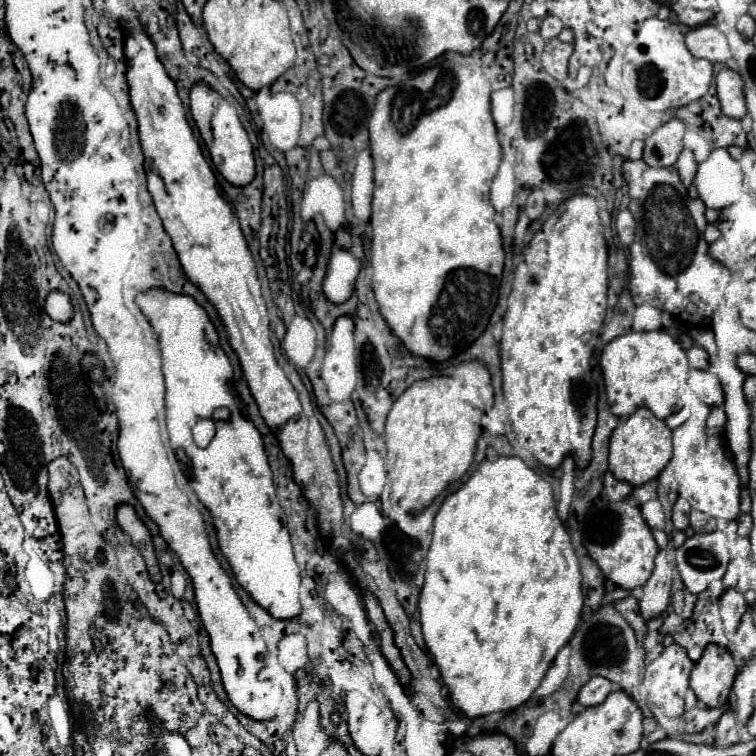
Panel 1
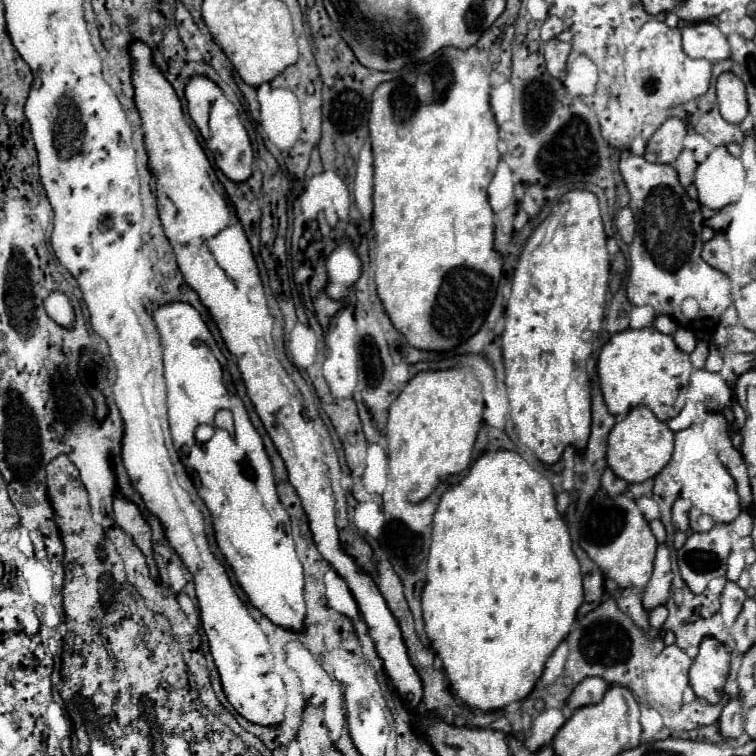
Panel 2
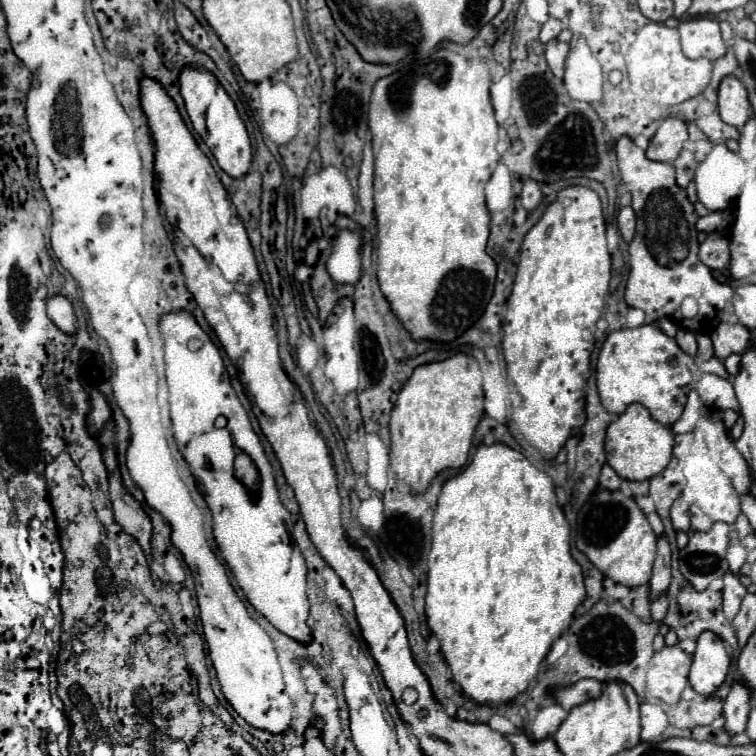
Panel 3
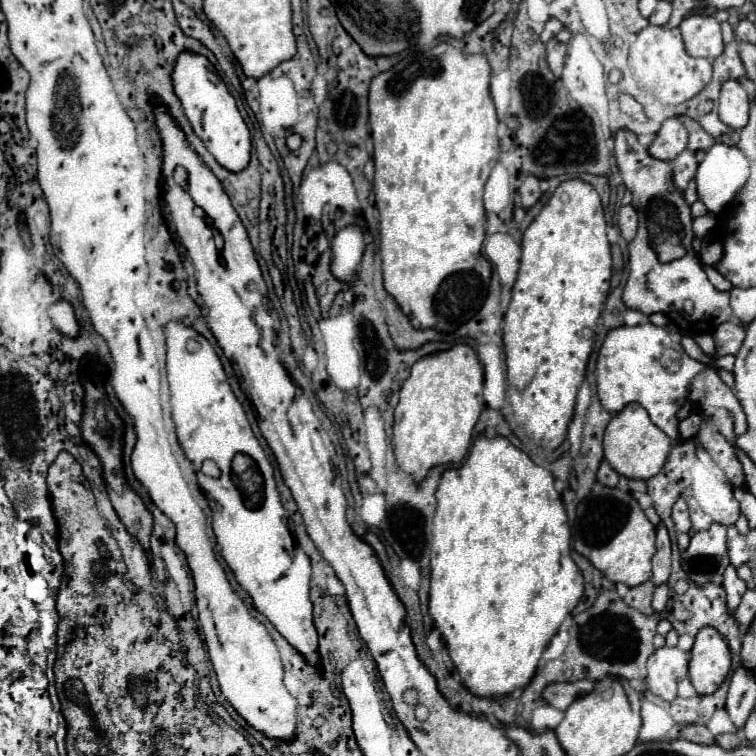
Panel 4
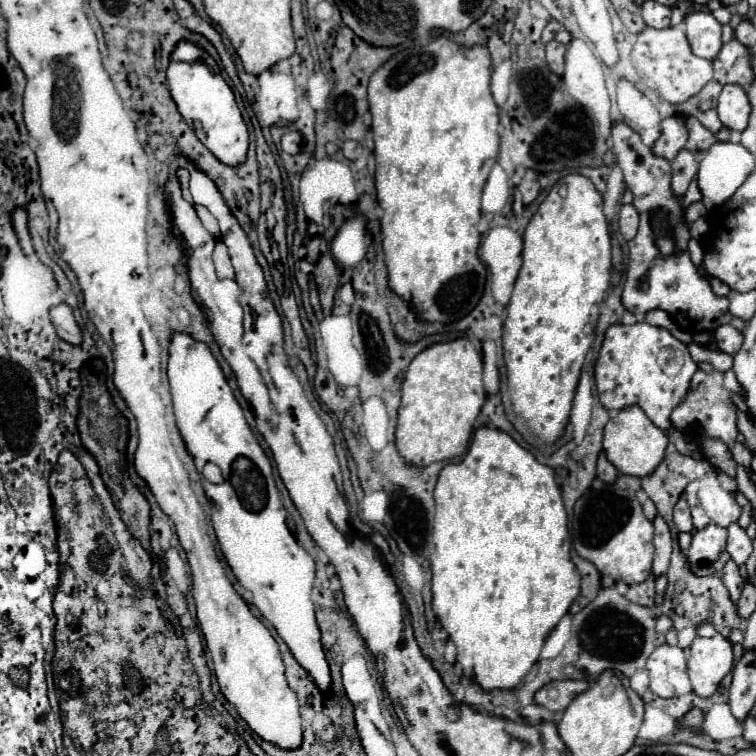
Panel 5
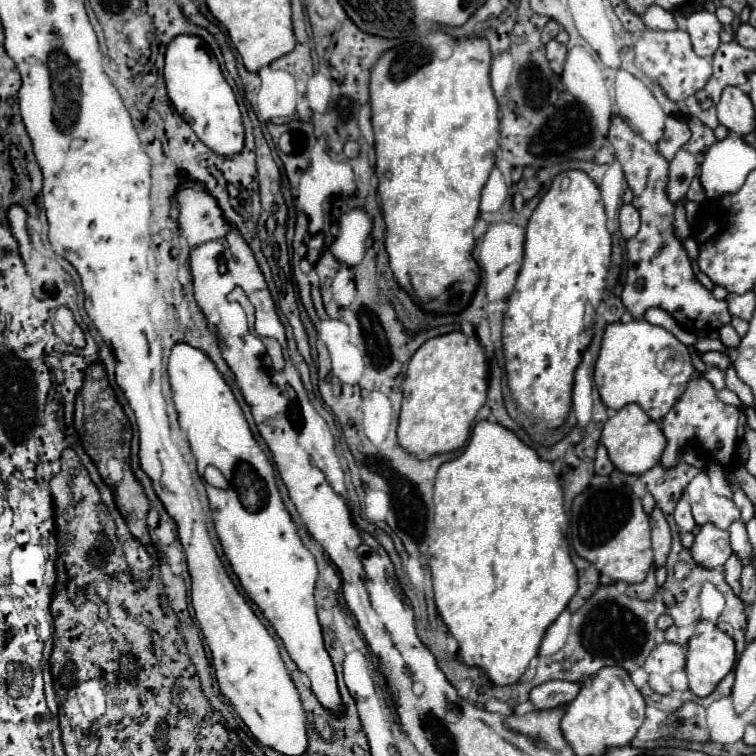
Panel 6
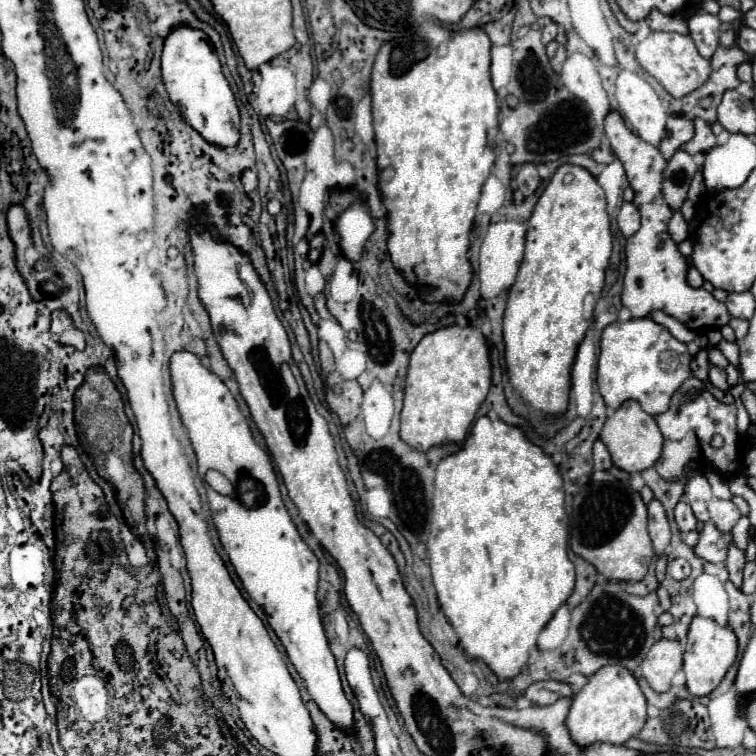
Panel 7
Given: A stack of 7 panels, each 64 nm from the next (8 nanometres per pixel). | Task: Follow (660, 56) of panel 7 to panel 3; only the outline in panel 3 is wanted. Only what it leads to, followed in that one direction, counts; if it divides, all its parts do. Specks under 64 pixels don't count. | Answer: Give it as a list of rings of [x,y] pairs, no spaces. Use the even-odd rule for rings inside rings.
[[[648,22],[638,32],[636,42],[628,48],[626,64],[630,82],[642,92],[644,98],[650,98],[660,106],[676,106],[698,96],[712,78],[712,62],[708,58],[686,58],[680,48],[678,30],[658,22]]]

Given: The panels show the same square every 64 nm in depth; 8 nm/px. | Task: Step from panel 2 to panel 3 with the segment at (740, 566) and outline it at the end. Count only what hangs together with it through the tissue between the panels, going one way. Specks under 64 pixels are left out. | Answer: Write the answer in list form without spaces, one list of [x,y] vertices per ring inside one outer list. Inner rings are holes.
[[[732,530],[730,532],[730,546],[728,546],[728,564],[730,564],[730,570],[734,574],[738,574],[740,566],[746,562],[746,548],[740,544],[740,538],[738,534]]]

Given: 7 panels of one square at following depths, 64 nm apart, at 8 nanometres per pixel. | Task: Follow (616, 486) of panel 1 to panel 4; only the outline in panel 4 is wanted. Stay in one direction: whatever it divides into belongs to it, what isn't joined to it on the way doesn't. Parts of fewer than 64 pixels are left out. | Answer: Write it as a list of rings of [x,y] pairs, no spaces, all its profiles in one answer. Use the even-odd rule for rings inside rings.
[[[602,460],[600,468],[598,468],[598,482],[604,486],[616,486],[618,484],[618,472],[606,460]]]

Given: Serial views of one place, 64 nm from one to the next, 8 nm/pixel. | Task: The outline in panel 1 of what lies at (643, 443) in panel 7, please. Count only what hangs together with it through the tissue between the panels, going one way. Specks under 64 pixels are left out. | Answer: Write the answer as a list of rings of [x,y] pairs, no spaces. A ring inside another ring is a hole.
[[[638,408],[612,432],[608,464],[610,472],[618,480],[630,482],[632,486],[646,484],[664,470],[670,458],[672,458],[672,430],[666,426],[664,420],[658,420],[648,408]]]

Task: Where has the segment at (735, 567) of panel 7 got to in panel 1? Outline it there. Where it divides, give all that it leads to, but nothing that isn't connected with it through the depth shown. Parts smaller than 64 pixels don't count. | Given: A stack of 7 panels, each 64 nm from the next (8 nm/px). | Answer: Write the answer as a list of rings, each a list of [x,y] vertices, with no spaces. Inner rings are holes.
[[[728,588],[722,598],[720,598],[720,612],[722,612],[722,622],[724,622],[724,630],[726,632],[734,632],[742,614],[746,612],[746,600],[744,594]]]

